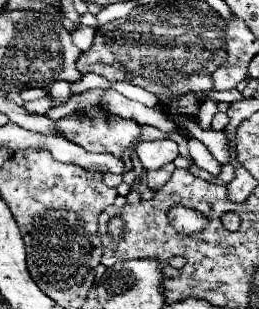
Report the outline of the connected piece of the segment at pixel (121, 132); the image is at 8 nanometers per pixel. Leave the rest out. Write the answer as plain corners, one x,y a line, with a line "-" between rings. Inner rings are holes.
95,105
95,107
87,109
87,111
81,111
81,113
59,119
57,127
59,127
61,135
65,135
73,143
81,145
83,149
93,151
93,153
113,153
115,157
123,157
123,151
127,149
127,145
131,141
135,141
139,137
139,133
141,133
139,123
135,123
131,119
121,119
117,115
111,115
99,105

